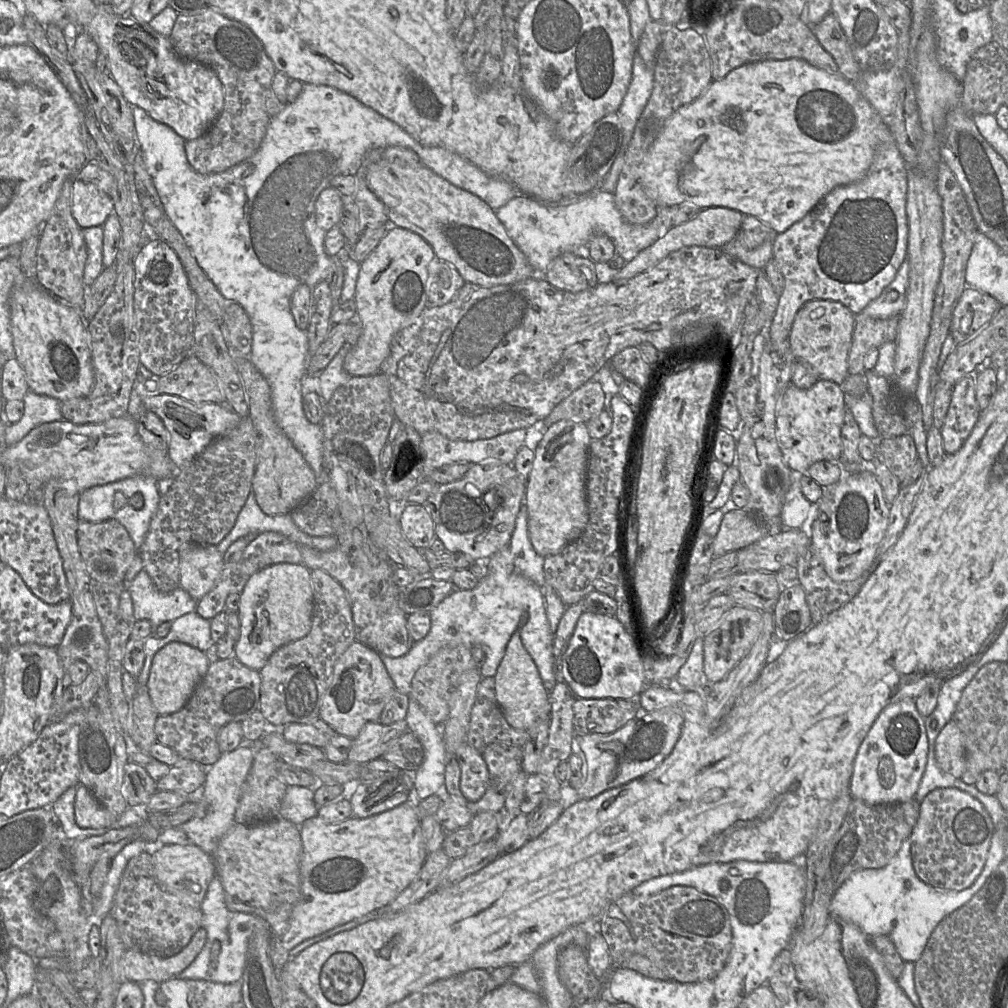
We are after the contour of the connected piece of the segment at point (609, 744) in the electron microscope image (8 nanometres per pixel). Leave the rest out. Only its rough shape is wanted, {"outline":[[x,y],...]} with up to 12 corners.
{"outline":[[671,709],[617,731],[575,735],[593,798],[656,769],[680,738]]}

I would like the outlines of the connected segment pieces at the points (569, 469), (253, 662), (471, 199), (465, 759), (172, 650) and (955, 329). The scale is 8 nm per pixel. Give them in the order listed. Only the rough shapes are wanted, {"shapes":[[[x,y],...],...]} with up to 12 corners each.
{"shapes":[[[585,422],[545,428],[526,478],[541,556],[587,526]],[[278,563],[240,594],[233,656],[259,672],[310,632],[311,576]],[[379,160],[388,222],[466,283],[542,276],[488,204],[424,165]],[[467,742],[452,758],[461,768],[460,789],[470,801],[484,795],[489,771]],[[171,642],[146,684],[159,716],[180,711],[210,666],[206,654]],[[966,287],[949,333],[969,341],[1000,307],[993,296]]]}

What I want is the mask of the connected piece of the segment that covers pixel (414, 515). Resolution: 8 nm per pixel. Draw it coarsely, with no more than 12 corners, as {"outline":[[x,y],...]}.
{"outline":[[422,504],[407,506],[399,523],[416,549],[436,537],[433,519]]}

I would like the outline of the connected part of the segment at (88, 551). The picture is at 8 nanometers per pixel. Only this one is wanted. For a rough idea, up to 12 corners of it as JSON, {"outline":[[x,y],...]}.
{"outline":[[78,518],[89,576],[124,582],[138,550],[115,519]]}

